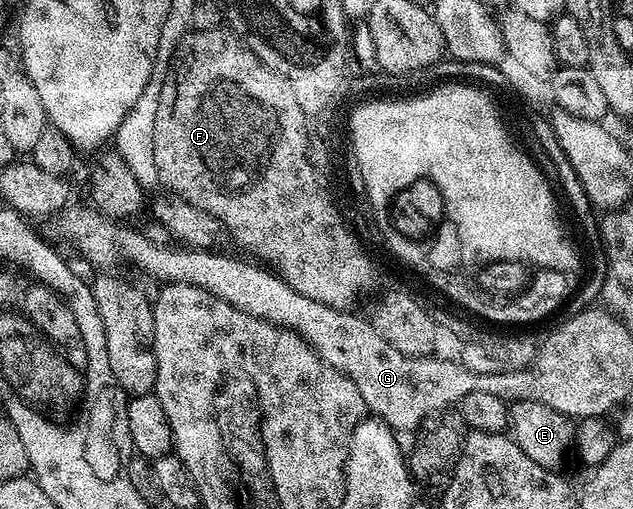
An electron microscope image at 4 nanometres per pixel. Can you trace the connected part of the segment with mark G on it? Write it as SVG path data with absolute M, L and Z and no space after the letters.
M91 205L68 206L61 217L64 237L93 266L99 267L95 269L115 269L122 259L127 263L140 263L153 278L160 279L160 284L185 283L205 289L205 293L233 305L235 309L296 331L328 365L357 385L357 393L361 393L361 401L365 401L368 412L388 423L396 432L411 431L428 417L454 408L459 400L473 393L471 387L479 387L479 383L483 383L483 379L475 379L475 373L467 375L466 370L459 371L460 366L454 359L431 355L409 357L393 349L389 341L381 340L375 326L364 316L362 319L359 315L350 315L350 310L330 307L297 293L297 289L258 262L221 255L217 249L196 249L188 245L158 247L142 239L137 232L126 231L123 225L116 226Z

